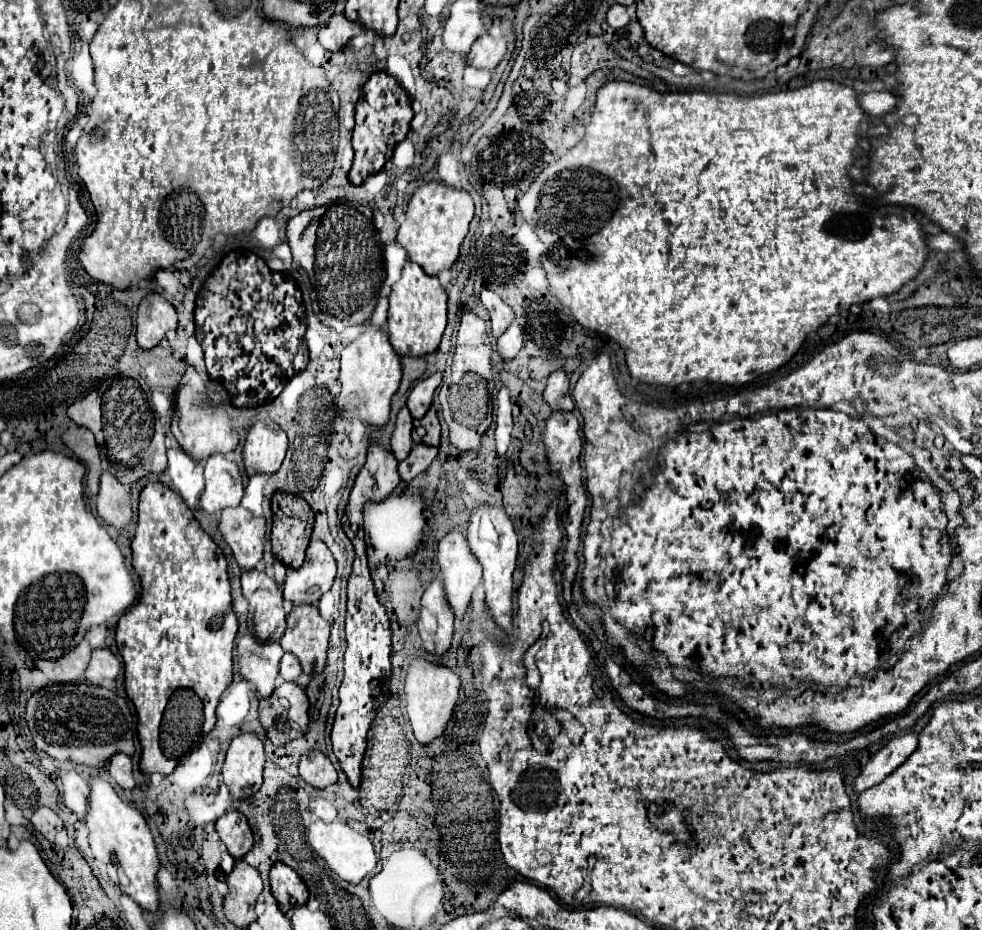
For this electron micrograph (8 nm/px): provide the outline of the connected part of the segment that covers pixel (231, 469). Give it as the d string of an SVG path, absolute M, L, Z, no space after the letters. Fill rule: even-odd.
M213 453L205 465L205 489L199 507L207 513L217 513L227 507L237 507L243 497L243 479L233 459L223 453Z

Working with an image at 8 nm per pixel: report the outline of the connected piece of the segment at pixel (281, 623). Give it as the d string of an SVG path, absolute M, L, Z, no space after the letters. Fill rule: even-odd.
M251 569L241 575L241 587L253 615L251 631L263 641L279 641L285 633L287 613L283 607L283 593L275 579L265 571Z

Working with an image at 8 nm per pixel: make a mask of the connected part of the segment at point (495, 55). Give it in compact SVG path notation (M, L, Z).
M489 33L481 35L473 49L467 55L467 63L477 69L489 69L493 71L507 53L507 37L491 37Z

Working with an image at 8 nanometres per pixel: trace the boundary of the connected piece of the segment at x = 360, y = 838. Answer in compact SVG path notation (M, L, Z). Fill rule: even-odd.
M313 821L307 827L307 841L309 845L317 851L317 855L321 859L325 859L325 863L343 879L349 883L359 883L365 875L369 875L375 865L375 851L373 851L373 843L369 841L367 835L355 831L353 827L349 827L347 823L341 821L333 821L333 823L323 823L323 821Z

